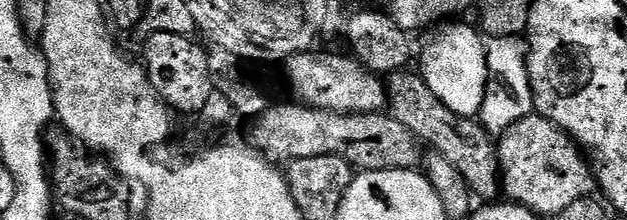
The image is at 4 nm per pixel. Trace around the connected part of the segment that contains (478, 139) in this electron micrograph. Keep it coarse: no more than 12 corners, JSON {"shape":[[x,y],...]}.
{"shape":[[420,72],[388,74],[387,112],[467,179],[503,186],[494,138],[455,115]]}

